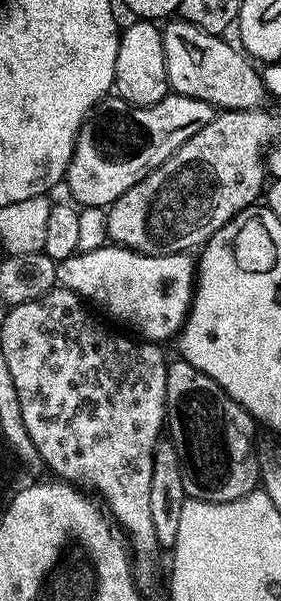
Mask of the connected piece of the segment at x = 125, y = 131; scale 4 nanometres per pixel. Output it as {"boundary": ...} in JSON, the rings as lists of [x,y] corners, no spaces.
{"boundary":[[[115,95],[105,97],[88,114],[88,118],[85,119],[76,137],[76,149],[72,152],[66,174],[66,186],[68,185],[73,197],[71,200],[77,206],[89,205],[92,209],[98,208],[99,205],[101,207],[112,205],[152,169],[166,163],[166,159],[170,159],[170,155],[174,155],[174,151],[178,151],[182,143],[186,143],[195,133],[202,131],[202,127],[206,127],[206,123],[210,123],[213,116],[214,106],[210,103],[195,101],[179,95],[166,96],[158,103],[147,107],[131,105],[128,101],[123,101],[121,97]]]}

